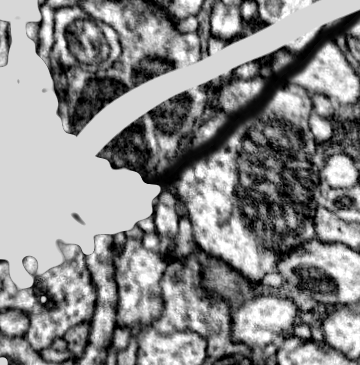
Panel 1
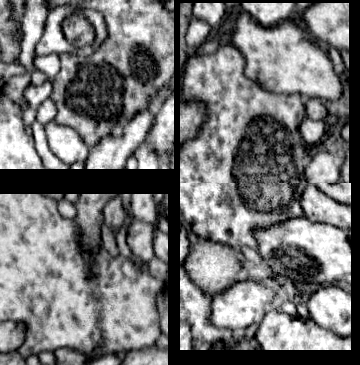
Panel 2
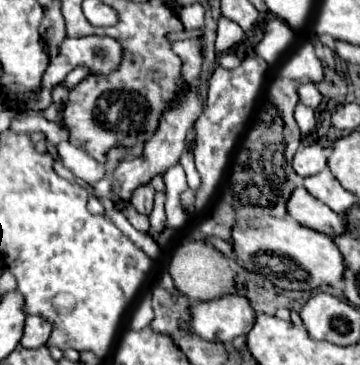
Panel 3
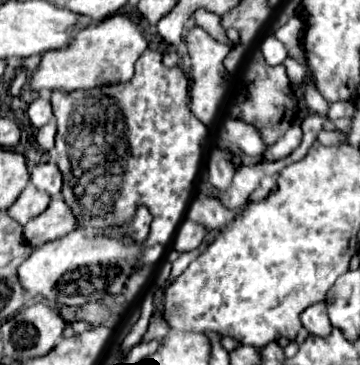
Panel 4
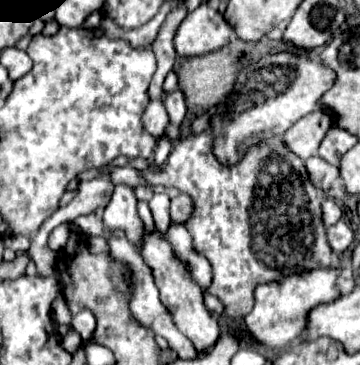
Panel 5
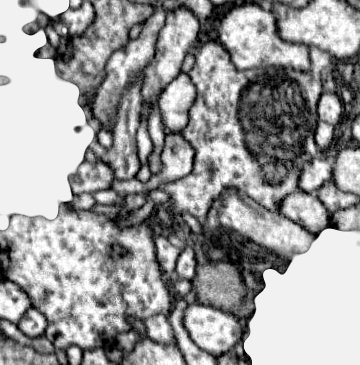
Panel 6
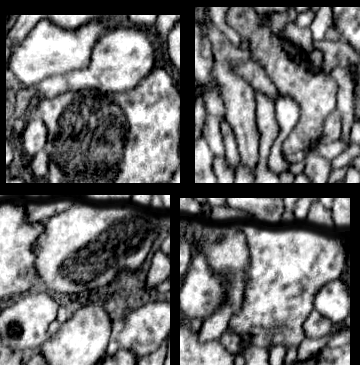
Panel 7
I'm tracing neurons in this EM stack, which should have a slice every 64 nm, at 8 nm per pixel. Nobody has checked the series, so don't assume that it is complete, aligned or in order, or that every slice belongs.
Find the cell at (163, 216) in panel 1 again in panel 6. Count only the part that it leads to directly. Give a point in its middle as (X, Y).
(185, 263)

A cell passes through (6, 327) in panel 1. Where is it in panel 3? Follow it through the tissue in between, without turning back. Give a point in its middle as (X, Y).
(36, 332)

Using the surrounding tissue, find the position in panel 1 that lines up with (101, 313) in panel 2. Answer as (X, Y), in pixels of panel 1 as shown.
(107, 294)

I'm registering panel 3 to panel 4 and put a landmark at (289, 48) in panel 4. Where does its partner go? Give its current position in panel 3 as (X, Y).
(65, 64)

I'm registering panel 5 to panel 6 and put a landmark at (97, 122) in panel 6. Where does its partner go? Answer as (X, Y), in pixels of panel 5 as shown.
(107, 254)

